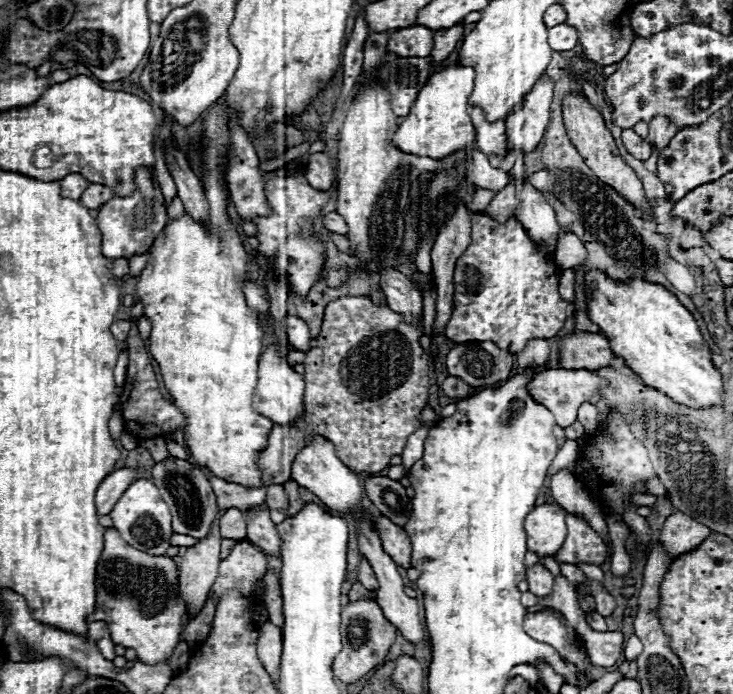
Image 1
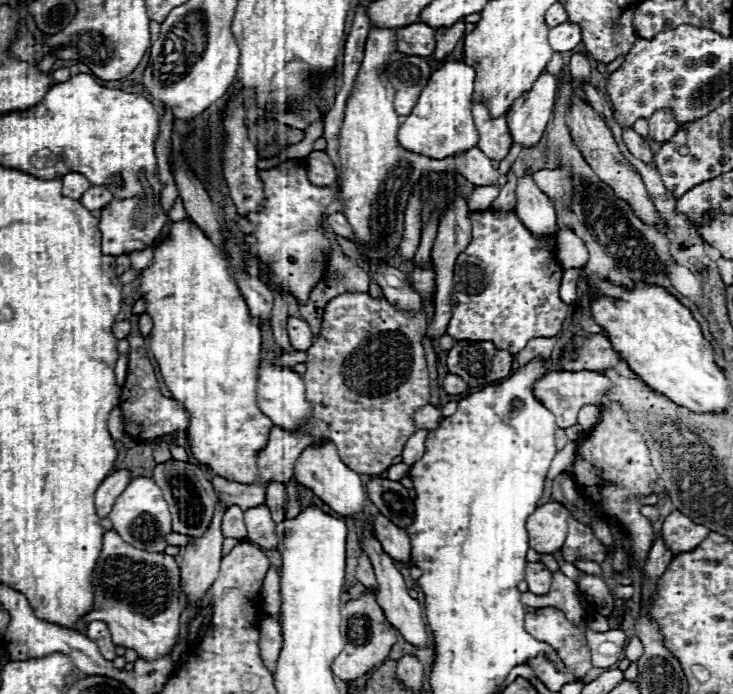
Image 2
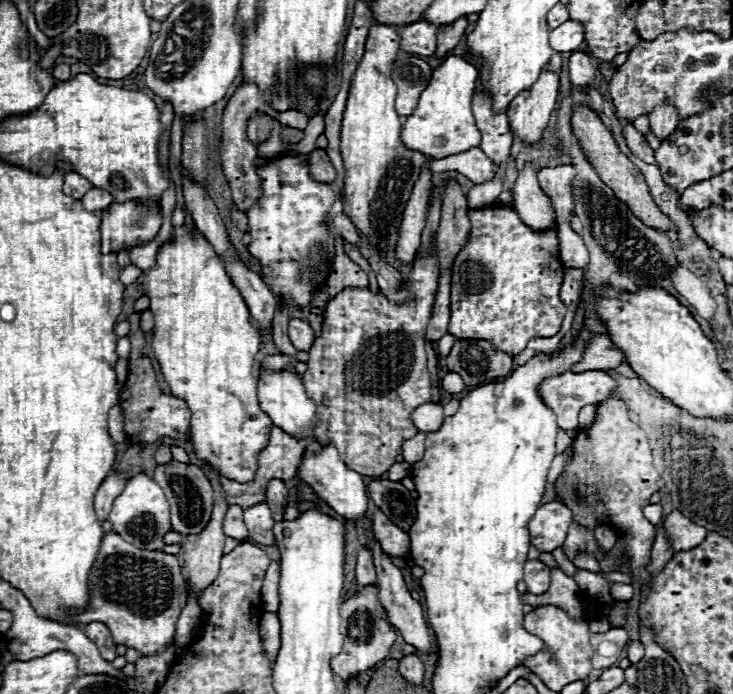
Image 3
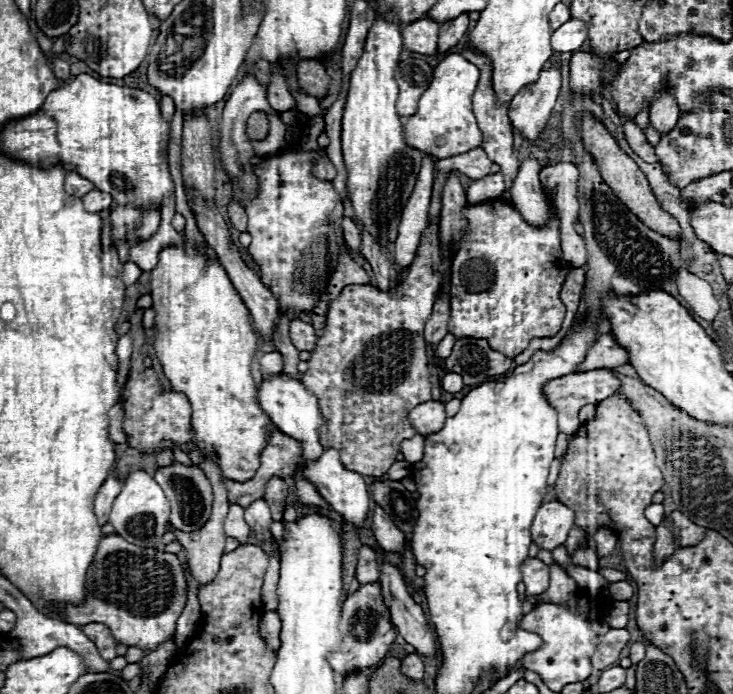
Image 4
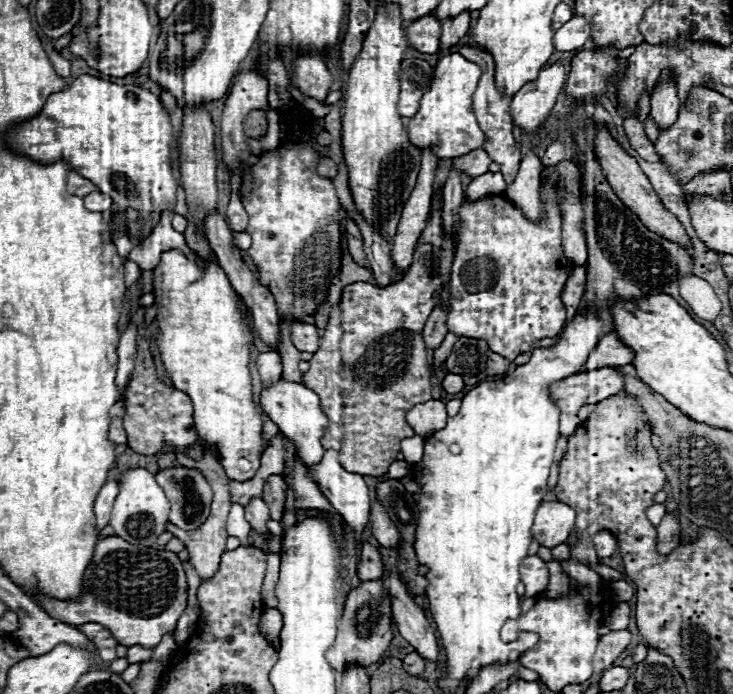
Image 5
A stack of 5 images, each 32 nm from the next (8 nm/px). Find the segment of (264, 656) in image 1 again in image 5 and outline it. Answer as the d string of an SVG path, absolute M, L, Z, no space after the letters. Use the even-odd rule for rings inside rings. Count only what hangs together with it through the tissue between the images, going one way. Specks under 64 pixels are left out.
M277 608L265 609L259 623L261 634L276 648L280 644L279 634L282 628L282 616Z

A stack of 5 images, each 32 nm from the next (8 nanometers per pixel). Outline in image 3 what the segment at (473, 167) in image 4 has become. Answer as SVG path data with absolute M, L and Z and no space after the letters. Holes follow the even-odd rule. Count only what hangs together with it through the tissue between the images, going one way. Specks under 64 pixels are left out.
M472 148L468 152L448 156L442 160L430 160L430 168L434 168L434 172L458 170L460 174L464 174L466 178L470 178L476 184L494 178L492 162L488 160L488 156L480 148Z

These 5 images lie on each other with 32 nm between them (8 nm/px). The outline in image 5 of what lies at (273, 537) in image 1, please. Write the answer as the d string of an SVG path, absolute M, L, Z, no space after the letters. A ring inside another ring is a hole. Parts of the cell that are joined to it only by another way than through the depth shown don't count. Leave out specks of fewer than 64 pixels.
M252 498L246 506L246 520L252 524L252 528L256 532L264 532L268 536L268 528L266 528L266 522L270 520L270 512L268 512L268 506L262 498Z

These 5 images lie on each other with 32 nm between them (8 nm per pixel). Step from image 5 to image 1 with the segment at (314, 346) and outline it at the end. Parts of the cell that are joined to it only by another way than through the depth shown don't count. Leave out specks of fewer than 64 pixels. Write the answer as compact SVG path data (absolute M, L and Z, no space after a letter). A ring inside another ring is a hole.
M288 316L286 318L286 332L288 332L288 340L296 350L308 350L310 348L310 328L304 320L296 318L296 316Z

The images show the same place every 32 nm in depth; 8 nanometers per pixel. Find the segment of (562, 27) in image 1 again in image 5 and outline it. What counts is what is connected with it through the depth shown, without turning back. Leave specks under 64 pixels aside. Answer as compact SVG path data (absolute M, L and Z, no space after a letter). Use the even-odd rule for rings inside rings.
M574 16L570 22L566 22L562 28L554 32L554 48L562 52L580 50L590 38L590 32L592 24L582 16Z

